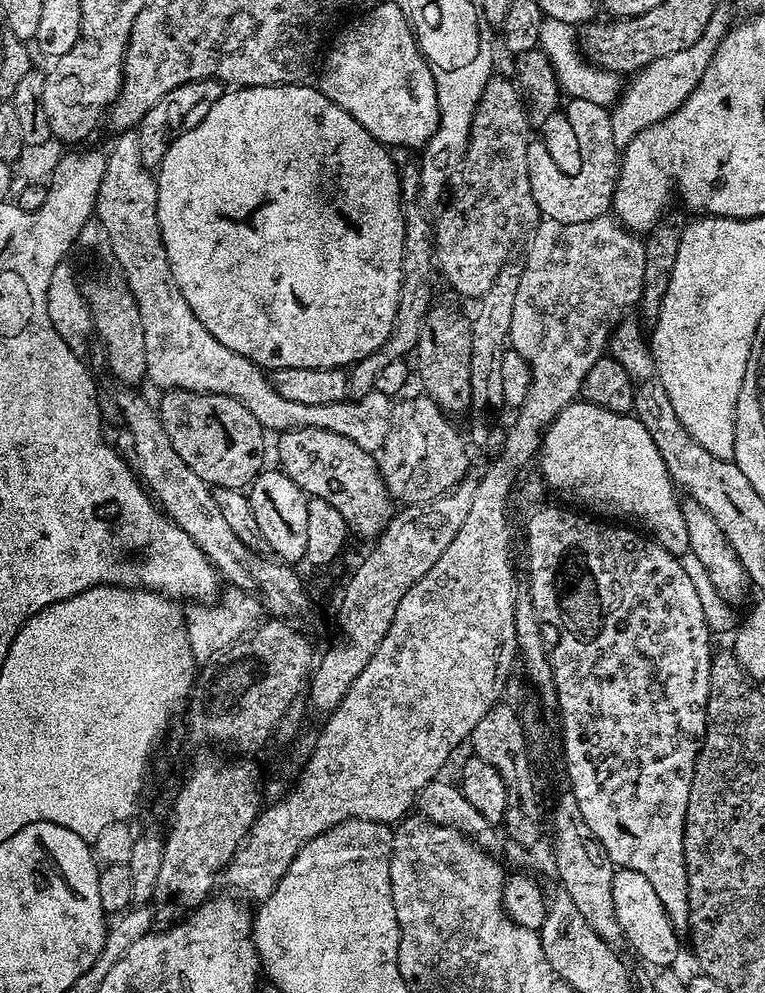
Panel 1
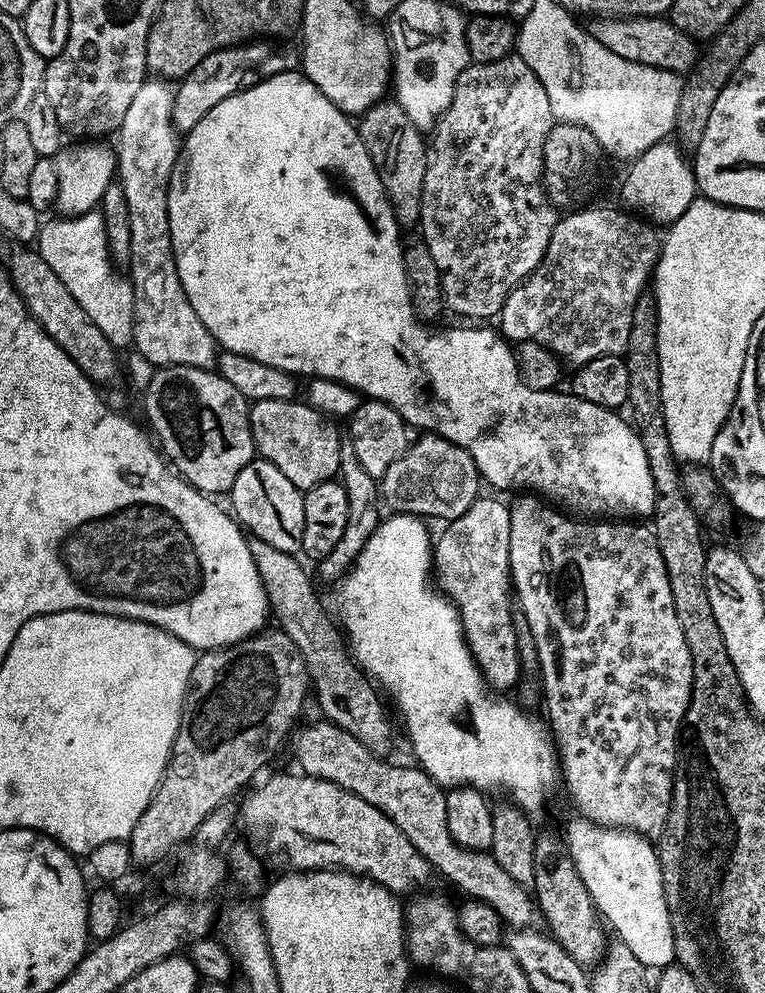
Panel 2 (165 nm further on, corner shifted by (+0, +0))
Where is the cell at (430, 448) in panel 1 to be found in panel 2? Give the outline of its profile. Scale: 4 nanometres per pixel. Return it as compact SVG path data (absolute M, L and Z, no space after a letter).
M423 433L418 438L380 478L383 505L385 502L395 515L418 516L426 520L436 518L443 523L457 520L481 495L480 472L466 449L432 433Z

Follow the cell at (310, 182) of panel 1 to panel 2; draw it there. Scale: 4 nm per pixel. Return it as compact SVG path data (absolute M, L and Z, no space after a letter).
M289 70L243 88L241 92L218 102L218 106L214 106L214 110L210 110L210 114L206 114L206 118L202 118L202 122L198 122L198 126L191 128L183 137L168 187L170 238L182 290L186 290L186 298L190 298L194 314L202 318L217 345L223 351L246 354L246 358L254 358L254 362L266 362L266 366L291 372L297 378L306 376L334 380L353 388L364 398L386 402L398 410L409 429L420 428L421 433L432 433L466 449L487 487L489 484L492 488L531 490L580 518L651 517L656 510L656 487L654 476L650 474L650 460L646 458L642 438L625 417L625 421L620 417L619 411L594 406L594 402L586 402L567 391L547 392L526 386L518 374L513 345L495 327L472 326L476 328L465 330L460 348L440 348L444 344L443 338L431 332L428 329L431 327L414 310L404 269L402 229L396 223L396 215L386 198L382 178L378 178L378 170L374 162L370 162L370 154L366 154L357 125L348 120L351 119L346 113L334 106L334 102L330 102L330 98L326 98L326 94L322 94L322 90L318 90L318 86L314 86L307 76Z

